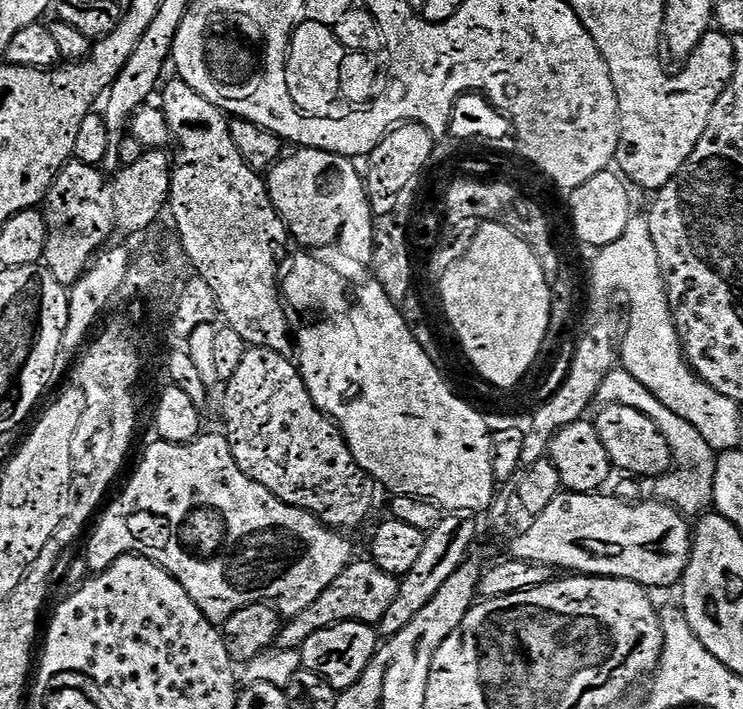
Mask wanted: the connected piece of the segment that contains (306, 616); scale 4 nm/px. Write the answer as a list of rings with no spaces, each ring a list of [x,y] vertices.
[[[371,558],[359,560],[349,564],[346,570],[342,570],[342,574],[338,574],[338,578],[334,578],[334,582],[330,582],[330,586],[326,586],[326,590],[322,590],[322,594],[318,594],[318,602],[314,602],[314,606],[291,617],[281,627],[274,643],[279,651],[298,650],[304,645],[306,638],[310,638],[310,634],[335,624],[345,624],[353,620],[359,624],[379,625],[382,614],[390,610],[390,602],[394,602],[398,594],[400,580],[386,574],[386,570],[379,568]]]

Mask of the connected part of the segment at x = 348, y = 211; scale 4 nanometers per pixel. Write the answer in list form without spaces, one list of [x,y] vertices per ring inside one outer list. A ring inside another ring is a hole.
[[[308,148],[308,154],[304,154],[304,166],[284,166],[282,174],[274,174],[271,171],[267,173],[266,183],[268,185],[268,193],[272,199],[272,205],[278,210],[278,214],[288,225],[289,233],[296,234],[296,231],[300,228],[300,240],[304,244],[309,244],[312,248],[328,248],[336,239],[340,236],[340,256],[344,260],[349,260],[352,264],[368,264],[371,265],[374,260],[374,253],[376,251],[376,238],[374,235],[374,217],[372,214],[372,205],[368,202],[368,190],[366,187],[366,180],[363,175],[360,176],[356,173],[356,168],[351,159],[347,156],[340,156],[337,152],[323,152],[316,148],[316,154],[310,154],[310,148]]]

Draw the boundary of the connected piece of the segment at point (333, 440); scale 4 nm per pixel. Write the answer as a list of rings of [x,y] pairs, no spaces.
[[[249,347],[246,355],[242,358],[238,370],[234,370],[234,374],[223,385],[224,388],[224,424],[228,444],[232,447],[234,454],[234,462],[238,462],[238,466],[248,475],[254,482],[258,482],[262,486],[266,486],[271,490],[277,498],[282,502],[286,502],[295,508],[301,508],[307,512],[312,512],[320,519],[321,524],[328,525],[329,528],[337,530],[349,530],[348,528],[356,528],[368,515],[372,512],[372,503],[376,500],[376,491],[378,485],[366,470],[362,470],[358,466],[358,462],[354,458],[354,454],[350,450],[350,446],[344,440],[344,433],[340,431],[339,426],[332,417],[327,416],[324,411],[314,402],[314,398],[310,396],[310,390],[306,386],[306,382],[300,376],[299,367],[289,357],[283,356],[280,352],[275,352],[269,348]]]

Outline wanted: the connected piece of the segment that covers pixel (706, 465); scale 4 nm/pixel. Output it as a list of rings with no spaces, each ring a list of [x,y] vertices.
[[[622,366],[610,369],[606,378],[602,378],[602,384],[598,386],[595,403],[603,406],[605,404],[617,404],[618,406],[630,406],[630,410],[638,410],[638,414],[646,414],[658,430],[666,438],[671,447],[672,465],[663,476],[655,477],[651,495],[655,499],[671,504],[679,512],[686,516],[701,515],[712,504],[713,498],[713,476],[716,469],[716,454],[712,447],[704,440],[703,434],[698,432],[692,424],[686,422],[682,417],[674,414],[673,410],[662,406],[634,374],[630,374]]]

